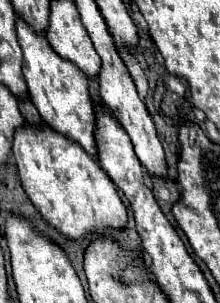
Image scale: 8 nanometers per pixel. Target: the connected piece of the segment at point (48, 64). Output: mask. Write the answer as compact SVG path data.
M16 17L18 43L24 53L22 73L28 85L28 93L32 103L36 105L44 123L48 123L58 133L68 139L80 143L86 153L96 159L96 143L94 143L94 105L88 93L88 77L68 59L62 59L46 41L42 33L34 33L32 27L22 17Z

